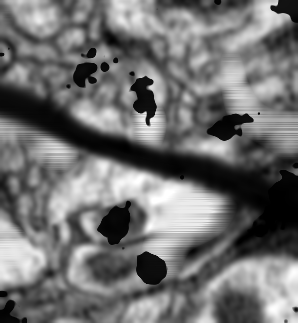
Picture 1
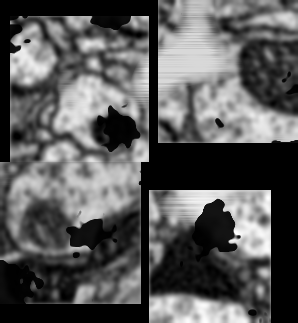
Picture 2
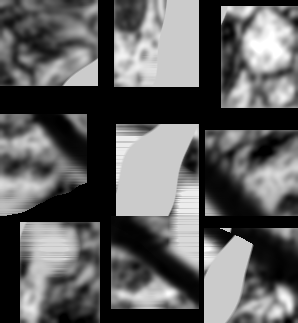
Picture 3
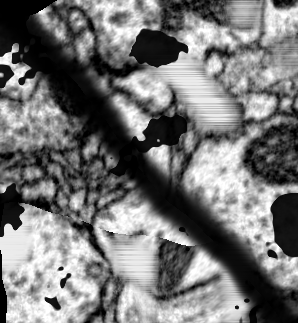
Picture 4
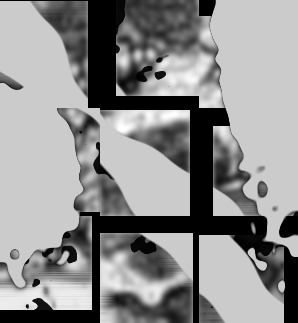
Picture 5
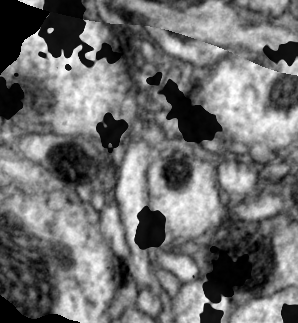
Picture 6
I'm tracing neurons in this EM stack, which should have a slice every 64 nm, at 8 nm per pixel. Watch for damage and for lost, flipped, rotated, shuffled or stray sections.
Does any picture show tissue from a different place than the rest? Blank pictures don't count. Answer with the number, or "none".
5

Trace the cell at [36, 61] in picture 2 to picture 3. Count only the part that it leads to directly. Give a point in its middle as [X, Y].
[265, 42]

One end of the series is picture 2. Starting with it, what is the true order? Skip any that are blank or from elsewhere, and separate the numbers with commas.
2, 1, 4, 6, 3

